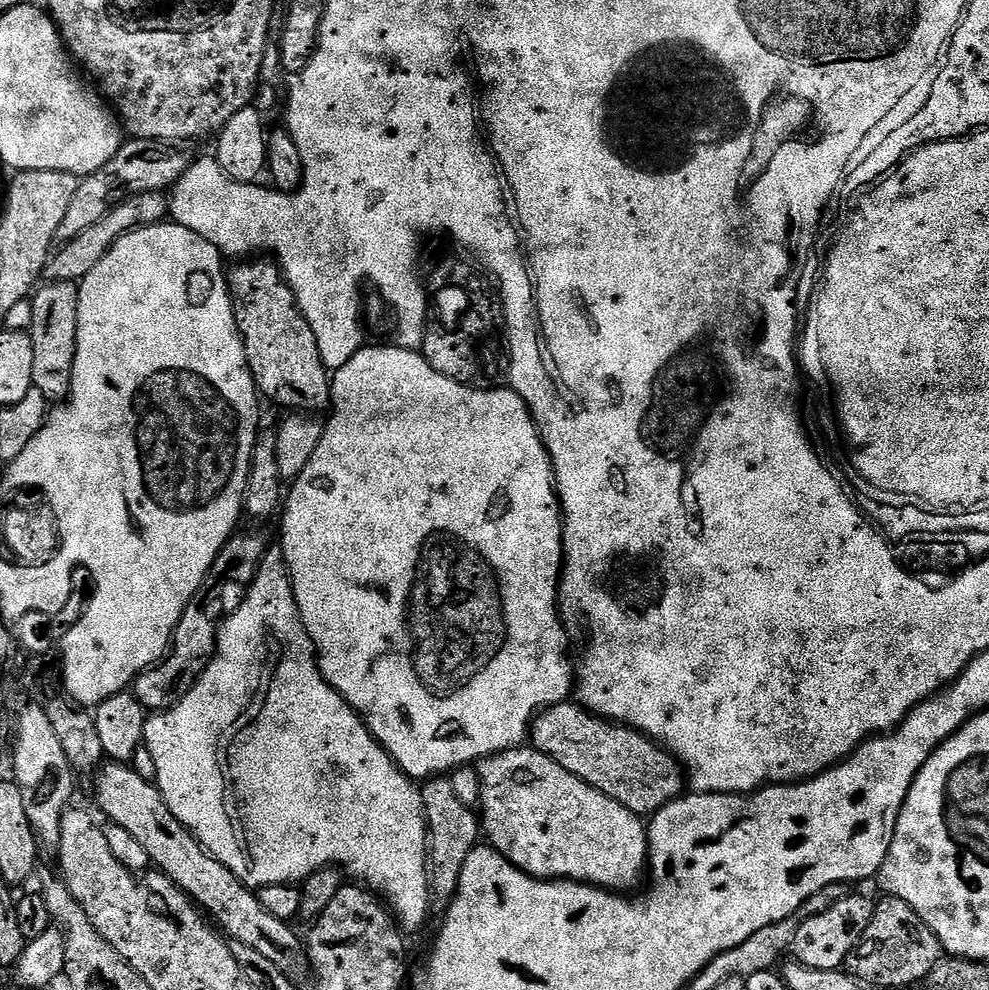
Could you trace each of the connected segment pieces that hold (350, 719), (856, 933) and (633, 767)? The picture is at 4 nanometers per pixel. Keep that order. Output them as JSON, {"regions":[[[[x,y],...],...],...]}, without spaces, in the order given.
{"regions":[[[[279,546],[269,547],[268,553],[264,555],[260,563],[260,569],[256,575],[255,582],[248,588],[248,596],[242,602],[242,606],[238,606],[238,610],[234,610],[234,614],[229,616],[228,619],[221,624],[220,637],[216,639],[216,655],[208,661],[206,670],[198,678],[196,685],[186,694],[186,698],[182,698],[182,702],[178,702],[172,708],[167,708],[165,712],[157,712],[147,717],[144,728],[143,747],[150,750],[150,755],[154,757],[154,766],[158,766],[158,774],[156,775],[154,783],[156,787],[160,789],[166,806],[170,806],[174,818],[178,818],[178,822],[182,822],[182,826],[186,826],[192,831],[192,837],[194,837],[213,858],[221,860],[242,883],[249,886],[263,886],[266,884],[299,885],[301,882],[307,880],[309,876],[314,875],[320,868],[339,866],[349,877],[360,878],[356,876],[364,876],[365,881],[363,880],[363,883],[367,885],[371,891],[377,894],[383,894],[386,897],[393,916],[396,917],[401,929],[403,929],[405,933],[411,934],[411,932],[416,932],[427,922],[428,904],[431,905],[433,903],[433,898],[430,881],[428,879],[428,820],[424,817],[424,803],[422,802],[422,794],[420,793],[421,785],[417,783],[417,781],[411,780],[411,778],[392,761],[388,751],[378,743],[374,738],[374,734],[364,725],[364,719],[347,704],[342,694],[338,694],[338,690],[334,690],[326,682],[326,678],[320,669],[320,661],[316,655],[316,648],[312,644],[312,639],[308,637],[307,630],[304,629],[304,623],[302,622],[300,611],[296,605],[296,599],[294,598],[292,578],[288,574],[288,567],[284,561],[284,551]]],[[[846,894],[830,910],[822,910],[822,914],[807,916],[794,934],[790,952],[795,963],[810,966],[814,970],[830,970],[831,972],[843,969],[848,962],[849,954],[854,951],[860,942],[860,933],[870,926],[870,918],[874,918],[876,905],[873,897],[852,896]]],[[[579,702],[550,704],[537,712],[530,729],[530,744],[542,754],[554,758],[558,766],[570,770],[570,774],[582,778],[582,782],[602,790],[602,794],[614,798],[614,802],[622,802],[622,806],[626,806],[641,818],[651,817],[658,809],[666,807],[671,800],[679,800],[686,792],[685,769],[663,744],[636,728],[618,724],[615,720],[605,720],[603,716],[588,711]]]]}

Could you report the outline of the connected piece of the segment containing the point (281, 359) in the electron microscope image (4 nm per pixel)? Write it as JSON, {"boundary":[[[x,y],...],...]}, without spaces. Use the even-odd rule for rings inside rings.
{"boundary":[[[256,258],[251,262],[237,264],[240,265],[233,272],[231,269],[227,273],[228,292],[232,296],[236,325],[244,339],[248,368],[256,379],[259,395],[265,401],[273,400],[288,408],[284,410],[320,414],[324,407],[324,411],[329,407],[332,398],[330,370],[322,362],[318,338],[314,338],[310,322],[306,322],[300,312],[279,264],[268,258]]]}

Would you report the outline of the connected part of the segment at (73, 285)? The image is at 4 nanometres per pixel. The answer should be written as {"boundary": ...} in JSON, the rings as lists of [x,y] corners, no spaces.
{"boundary":[[[53,280],[35,289],[31,297],[34,318],[31,334],[34,342],[34,382],[32,387],[42,390],[50,402],[67,401],[72,393],[74,358],[78,342],[78,302],[80,285],[77,281]]]}

